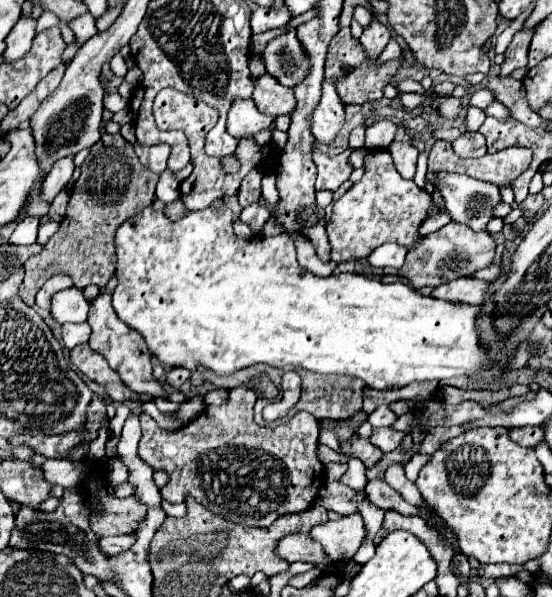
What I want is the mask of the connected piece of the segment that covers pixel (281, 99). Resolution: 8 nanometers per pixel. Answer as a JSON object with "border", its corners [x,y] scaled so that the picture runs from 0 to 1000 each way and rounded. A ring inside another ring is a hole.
{"border":[[[476,124],[462,137],[458,171],[473,184],[473,191],[484,191],[491,198],[502,198],[509,191],[527,194],[534,178],[538,178],[531,151],[524,151],[520,144],[502,141],[502,134],[491,131],[487,124]]]}

